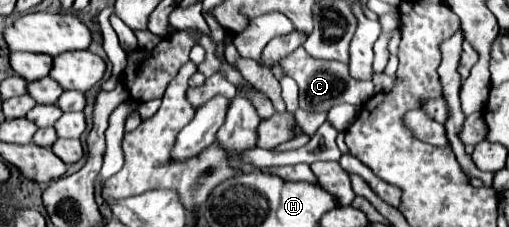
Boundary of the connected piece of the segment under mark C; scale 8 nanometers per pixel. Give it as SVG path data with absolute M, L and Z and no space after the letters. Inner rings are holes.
M299 46L293 54L281 60L283 70L287 76L291 76L299 86L299 106L311 112L323 112L333 108L335 104L347 102L355 106L363 106L375 92L371 80L357 80L349 74L349 66L345 62L333 62L333 60L319 60L309 54L305 54L305 48Z

